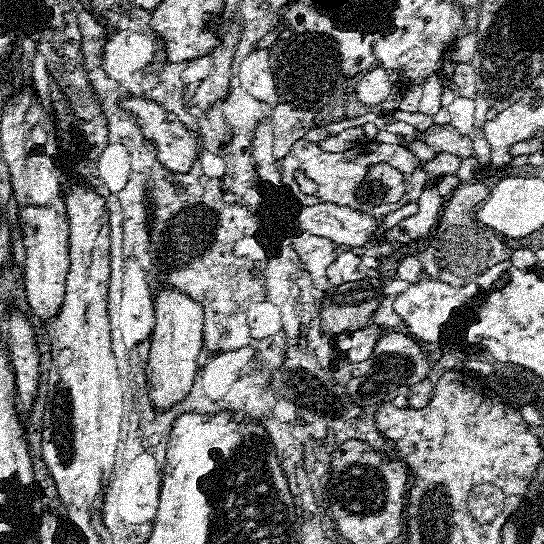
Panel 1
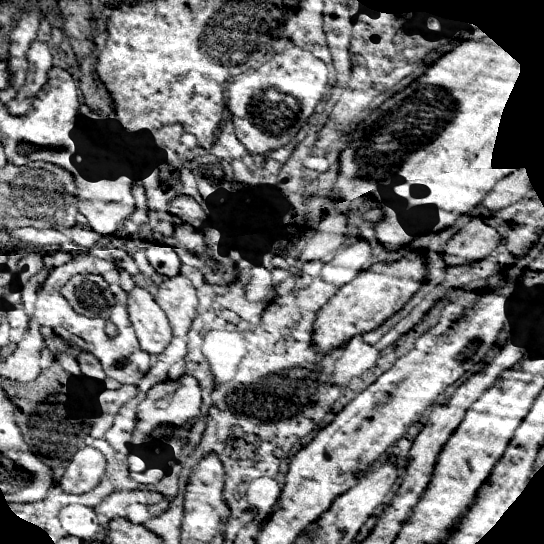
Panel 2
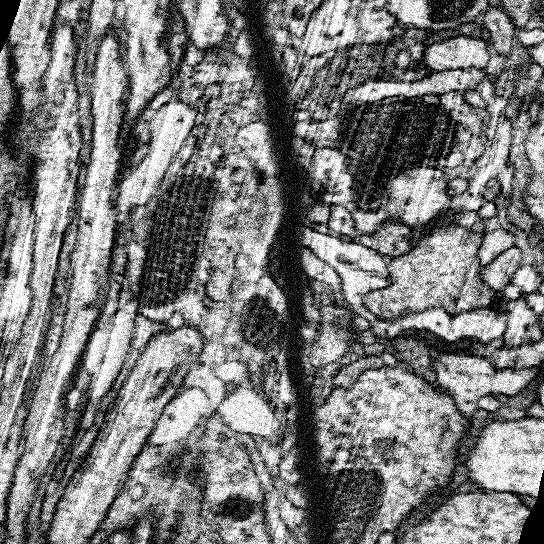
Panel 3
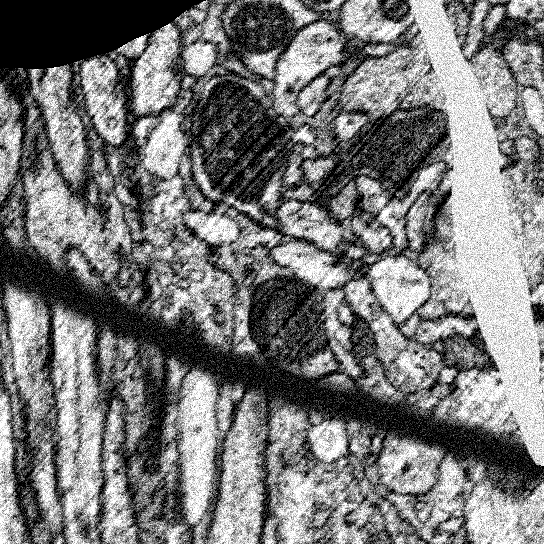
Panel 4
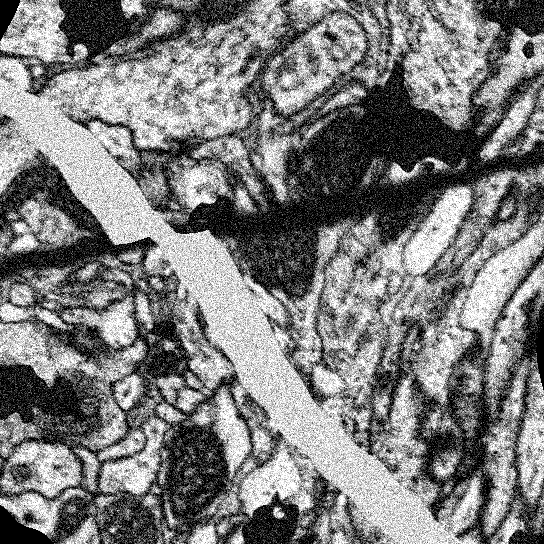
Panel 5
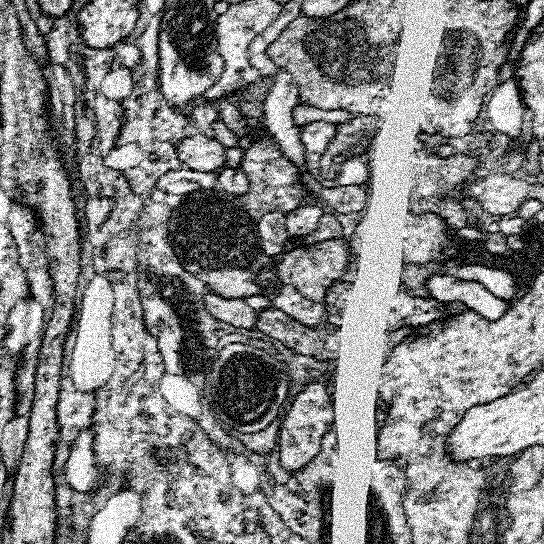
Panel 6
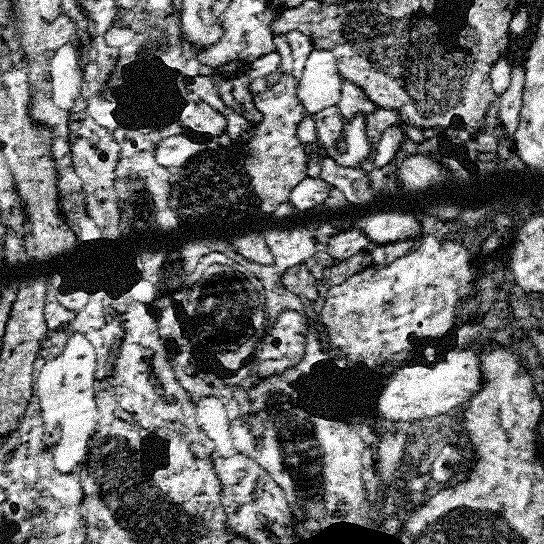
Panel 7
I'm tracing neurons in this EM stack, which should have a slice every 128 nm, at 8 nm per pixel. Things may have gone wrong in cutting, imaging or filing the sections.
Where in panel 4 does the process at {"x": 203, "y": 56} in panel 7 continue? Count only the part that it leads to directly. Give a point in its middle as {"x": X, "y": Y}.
{"x": 319, "y": 47}

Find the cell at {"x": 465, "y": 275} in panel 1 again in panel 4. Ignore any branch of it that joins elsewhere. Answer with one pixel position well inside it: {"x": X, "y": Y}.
{"x": 519, "y": 235}

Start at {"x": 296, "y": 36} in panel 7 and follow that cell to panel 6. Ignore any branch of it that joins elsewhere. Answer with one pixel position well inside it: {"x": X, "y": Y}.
{"x": 283, "y": 98}

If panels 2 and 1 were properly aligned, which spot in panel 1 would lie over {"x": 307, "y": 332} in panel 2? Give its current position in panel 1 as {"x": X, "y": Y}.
{"x": 190, "y": 320}

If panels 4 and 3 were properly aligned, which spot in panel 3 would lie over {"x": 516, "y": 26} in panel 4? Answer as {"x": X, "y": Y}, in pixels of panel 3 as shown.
{"x": 519, "y": 73}

